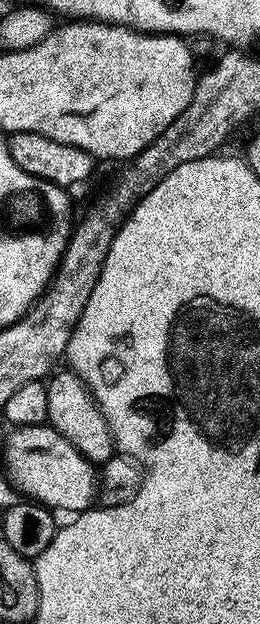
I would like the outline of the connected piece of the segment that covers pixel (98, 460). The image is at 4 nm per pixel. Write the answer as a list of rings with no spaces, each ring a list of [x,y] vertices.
[[[58,371],[47,384],[49,389],[47,394],[47,424],[63,438],[67,438],[67,442],[71,446],[75,446],[75,450],[80,456],[85,457],[90,465],[101,466],[115,455],[113,436],[109,433],[109,427],[103,418],[101,408],[97,405],[95,397],[90,394],[89,387],[78,378],[76,372],[64,371],[61,373]]]

